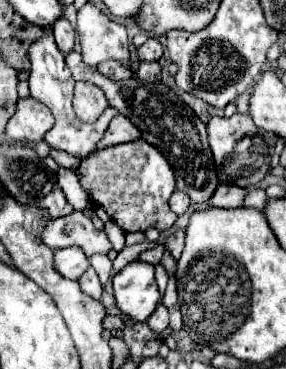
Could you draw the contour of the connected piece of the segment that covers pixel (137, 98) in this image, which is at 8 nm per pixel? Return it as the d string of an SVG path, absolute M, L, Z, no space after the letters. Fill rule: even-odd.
M69 52L67 58L67 68L73 74L73 80L85 80L95 86L99 86L105 96L109 106L117 108L123 116L127 116L139 130L141 138L155 146L171 164L177 180L177 190L185 192L191 202L207 202L211 194L215 192L219 180L213 164L213 156L207 144L207 130L205 124L195 116L195 112L175 94L171 92L165 84L143 84L137 78L129 78L123 82L113 82L107 80L105 76L99 76L91 66L87 66L77 52Z

